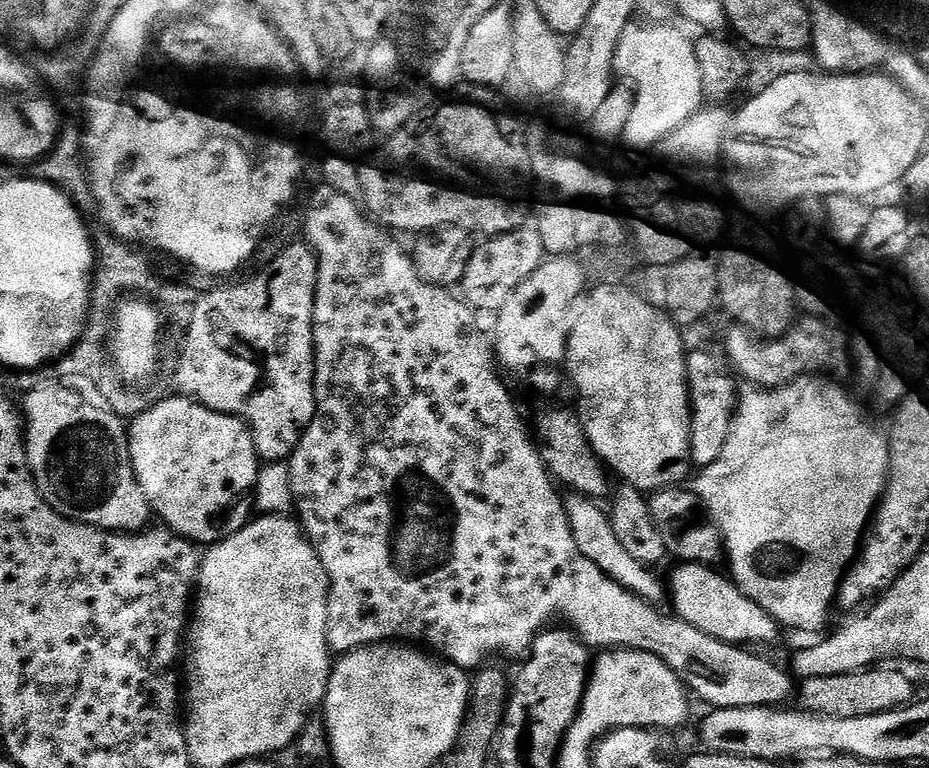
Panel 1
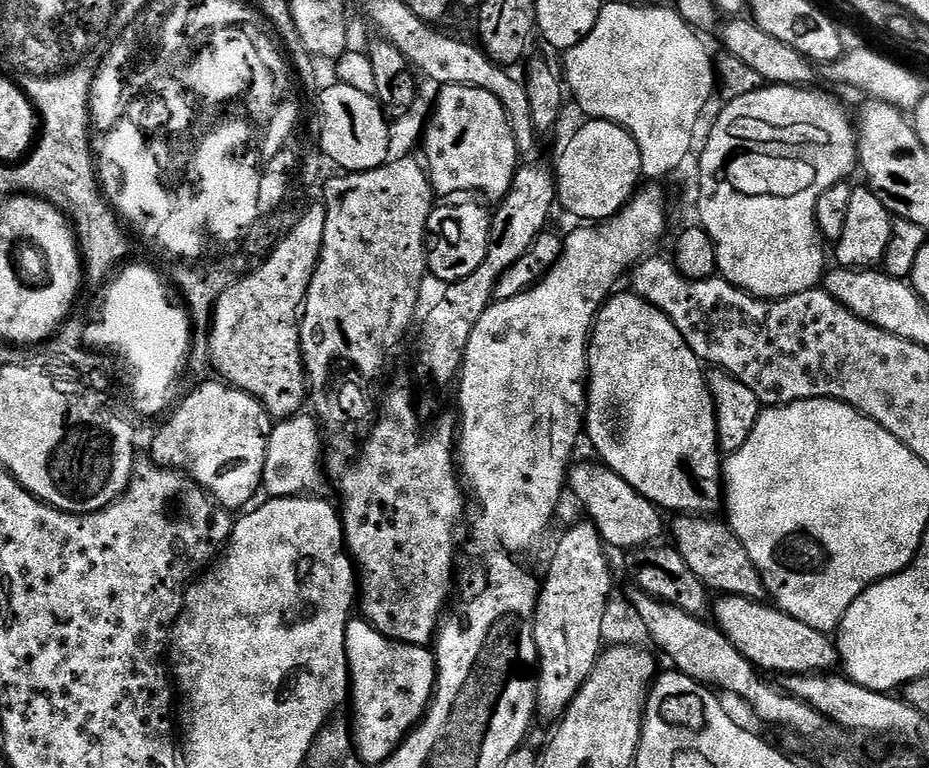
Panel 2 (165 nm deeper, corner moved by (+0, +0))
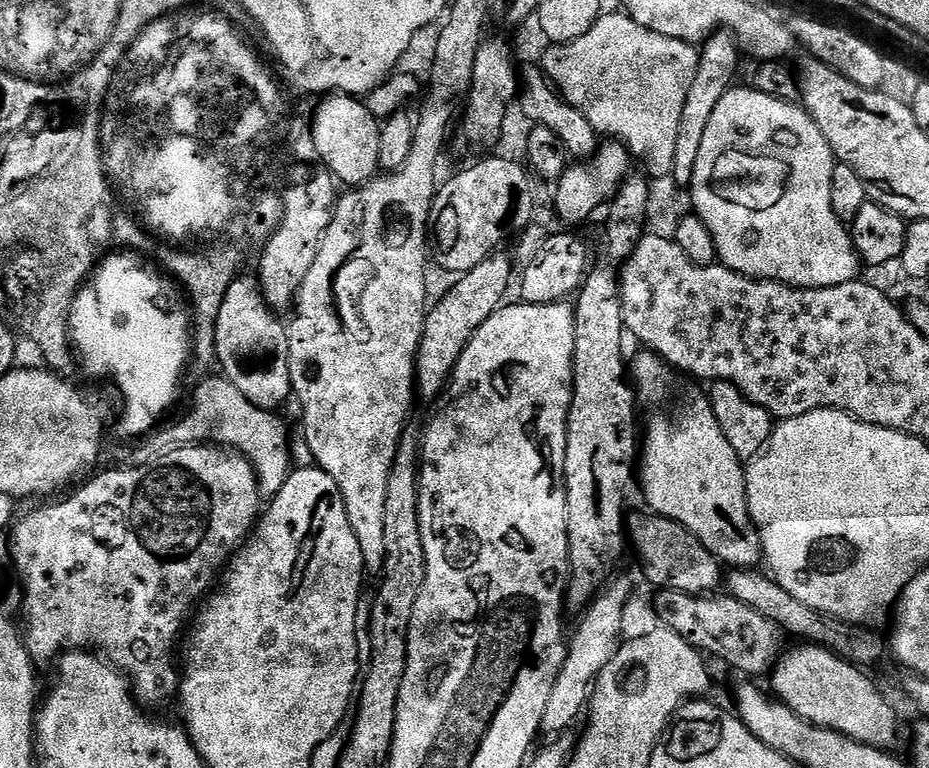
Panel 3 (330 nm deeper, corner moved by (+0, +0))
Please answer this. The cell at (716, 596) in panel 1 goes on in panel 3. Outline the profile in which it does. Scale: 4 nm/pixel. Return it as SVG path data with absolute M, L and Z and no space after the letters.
M800 642L780 657L770 673L771 691L800 718L816 726L846 734L860 744L885 750L895 749L900 724L892 704L880 693L880 688L867 676L863 667L851 664L838 654L817 644Z

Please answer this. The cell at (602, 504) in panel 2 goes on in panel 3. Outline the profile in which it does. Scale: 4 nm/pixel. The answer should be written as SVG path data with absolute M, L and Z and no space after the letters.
M655 514L629 515L626 528L629 541L634 542L644 566L645 578L655 588L686 592L695 596L712 594L722 584L722 565L690 530L672 519Z

